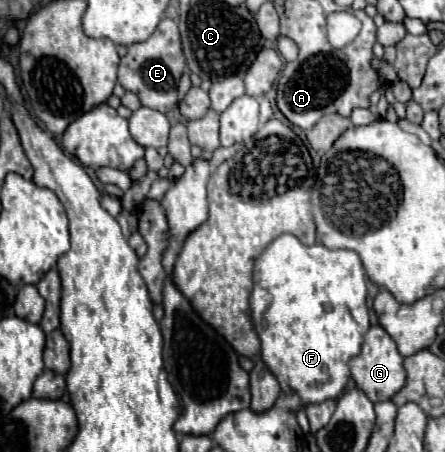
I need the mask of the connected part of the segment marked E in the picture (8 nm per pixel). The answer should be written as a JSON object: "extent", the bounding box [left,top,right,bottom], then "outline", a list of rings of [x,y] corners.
{"extent":[118,17,186,113],"outline":[[[164,17],[150,39],[130,45],[126,57],[122,57],[118,67],[118,83],[140,97],[144,107],[156,109],[160,113],[168,113],[178,103],[178,81],[182,71],[186,69],[186,61],[180,47],[180,33],[174,19]]]}

